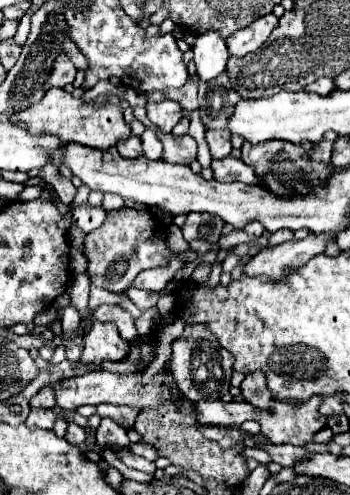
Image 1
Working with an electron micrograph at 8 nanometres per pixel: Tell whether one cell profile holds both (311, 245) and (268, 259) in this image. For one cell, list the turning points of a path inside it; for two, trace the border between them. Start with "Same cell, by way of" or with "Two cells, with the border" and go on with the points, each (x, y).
Same cell, by way of (289, 254)

